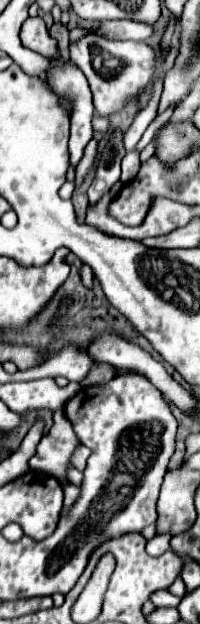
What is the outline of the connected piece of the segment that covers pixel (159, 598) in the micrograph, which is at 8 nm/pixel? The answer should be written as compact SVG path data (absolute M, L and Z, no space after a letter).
M157 590L157 592L153 592L153 596L149 598L155 606L177 606L179 602L181 602L181 598L177 598L175 594L171 594L169 590Z

